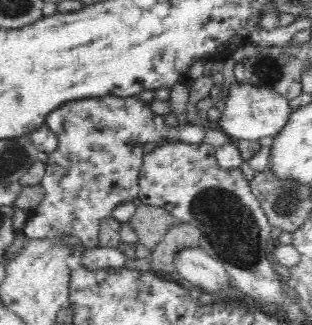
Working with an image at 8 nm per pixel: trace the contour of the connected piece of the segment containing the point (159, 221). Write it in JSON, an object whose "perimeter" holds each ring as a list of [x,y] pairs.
{"perimeter":[[[143,203],[136,208],[129,222],[129,225],[137,233],[140,243],[150,251],[163,240],[169,226],[175,226],[175,224],[178,222],[170,212]]]}

